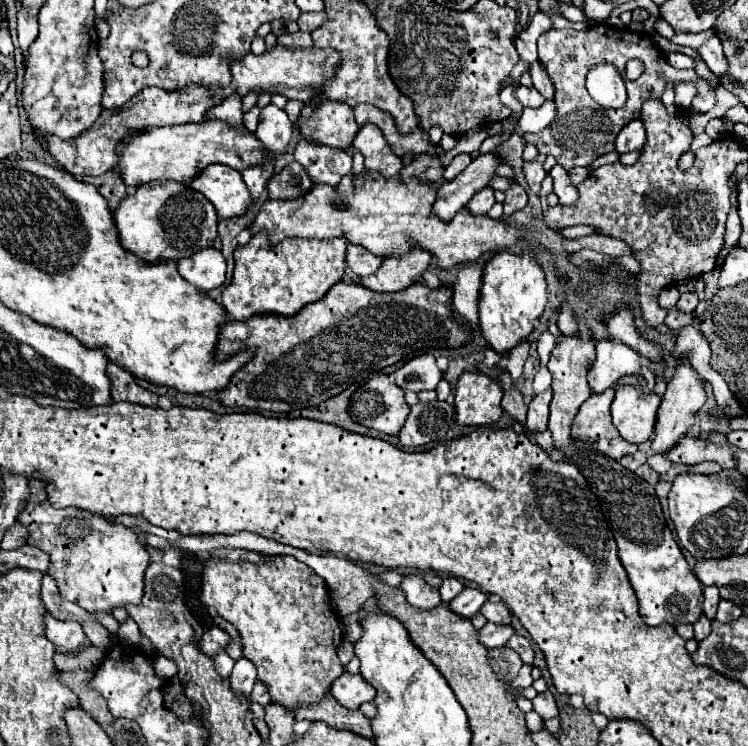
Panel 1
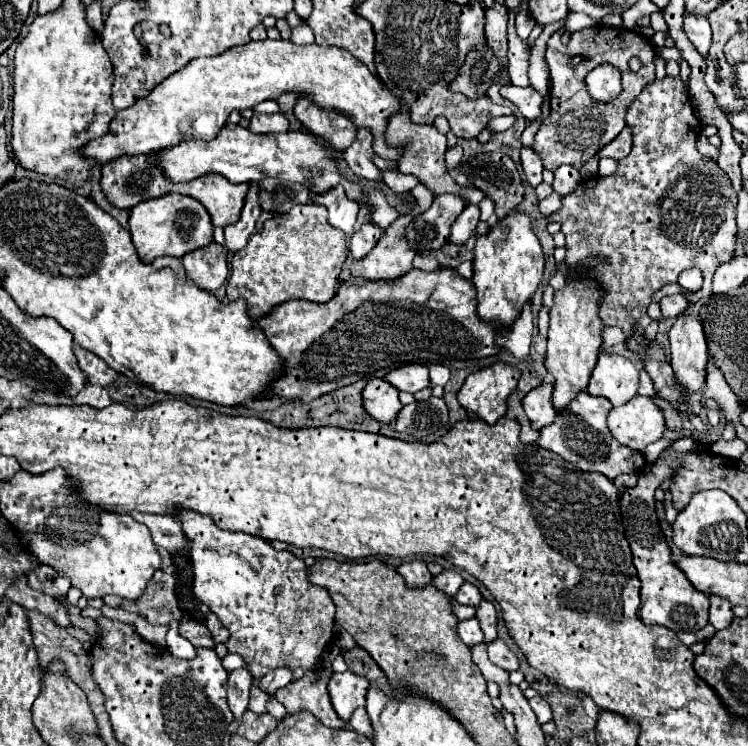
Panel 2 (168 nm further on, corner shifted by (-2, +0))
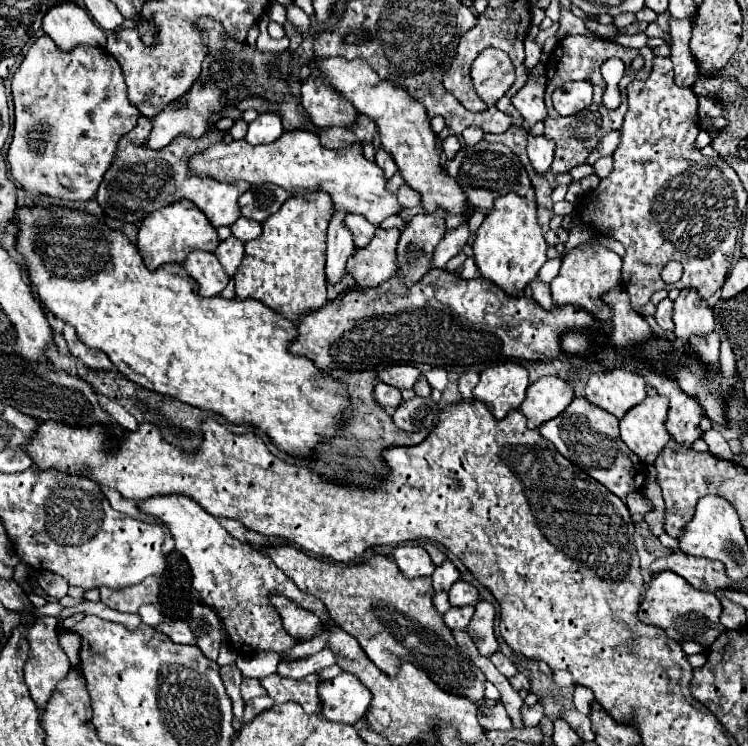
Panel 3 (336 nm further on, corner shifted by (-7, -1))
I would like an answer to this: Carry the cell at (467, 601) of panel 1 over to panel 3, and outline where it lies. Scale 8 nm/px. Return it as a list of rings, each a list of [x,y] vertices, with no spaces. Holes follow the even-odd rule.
[[[463,579],[453,583],[453,587],[447,591],[451,605],[475,605],[477,603],[477,589]]]

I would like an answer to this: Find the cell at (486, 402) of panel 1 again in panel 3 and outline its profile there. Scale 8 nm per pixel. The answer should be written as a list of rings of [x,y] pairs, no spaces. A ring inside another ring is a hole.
[[[507,361],[485,369],[473,395],[489,407],[495,419],[503,419],[511,409],[519,409],[527,387],[527,369],[521,363]]]

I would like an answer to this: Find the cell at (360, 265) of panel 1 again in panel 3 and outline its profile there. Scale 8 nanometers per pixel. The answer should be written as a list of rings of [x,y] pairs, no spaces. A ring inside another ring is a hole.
[[[345,215],[343,225],[353,233],[355,247],[365,247],[365,243],[369,243],[369,239],[377,231],[377,227],[367,219],[361,219],[361,215]]]

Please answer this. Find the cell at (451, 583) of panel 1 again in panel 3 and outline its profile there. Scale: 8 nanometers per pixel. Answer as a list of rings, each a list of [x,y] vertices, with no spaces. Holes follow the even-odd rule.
[[[445,559],[439,567],[435,567],[433,575],[431,575],[431,583],[435,591],[449,591],[449,587],[459,579],[459,571],[455,569],[455,565]]]

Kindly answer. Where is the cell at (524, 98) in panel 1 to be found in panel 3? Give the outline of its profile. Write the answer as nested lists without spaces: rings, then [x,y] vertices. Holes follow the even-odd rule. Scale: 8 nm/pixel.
[[[537,63],[537,67],[531,69],[531,79],[511,97],[511,103],[515,105],[515,109],[523,115],[525,119],[525,127],[533,127],[535,123],[543,121],[547,111],[545,111],[545,103],[543,103],[543,91],[545,91],[546,83],[541,81],[546,73],[546,63]]]

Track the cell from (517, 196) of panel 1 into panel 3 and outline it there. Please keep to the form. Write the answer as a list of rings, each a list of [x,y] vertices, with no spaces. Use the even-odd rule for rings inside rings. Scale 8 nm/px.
[[[479,141],[473,147],[463,145],[453,159],[445,161],[445,169],[449,171],[449,175],[453,175],[453,179],[457,179],[457,183],[461,183],[461,189],[465,191],[469,203],[485,211],[489,211],[493,207],[493,199],[497,199],[497,195],[505,195],[505,191],[527,195],[527,191],[531,189],[529,175],[523,169],[519,157],[501,143]]]

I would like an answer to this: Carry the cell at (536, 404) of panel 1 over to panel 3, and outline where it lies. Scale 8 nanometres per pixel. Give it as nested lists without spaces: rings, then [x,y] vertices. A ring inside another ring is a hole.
[[[541,377],[531,383],[527,397],[521,403],[521,413],[527,417],[527,427],[535,429],[545,421],[561,415],[575,397],[575,389],[561,377]]]

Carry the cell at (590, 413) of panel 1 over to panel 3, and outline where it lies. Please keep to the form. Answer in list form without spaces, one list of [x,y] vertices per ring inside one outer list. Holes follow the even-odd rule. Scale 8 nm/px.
[[[575,397],[569,405],[569,411],[561,415],[561,419],[553,419],[553,423],[545,423],[539,427],[541,435],[549,439],[557,451],[567,457],[571,463],[581,467],[595,481],[603,483],[613,495],[625,499],[633,491],[641,491],[645,483],[645,465],[641,459],[629,451],[629,447],[619,437],[619,419],[613,419],[607,411],[593,407],[585,397]]]

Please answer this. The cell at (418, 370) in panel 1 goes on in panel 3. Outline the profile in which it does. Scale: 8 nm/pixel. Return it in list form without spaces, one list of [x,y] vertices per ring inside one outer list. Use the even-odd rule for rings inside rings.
[[[391,365],[391,367],[377,371],[379,381],[393,385],[397,389],[411,389],[419,375],[421,375],[421,371],[411,367],[411,365]]]

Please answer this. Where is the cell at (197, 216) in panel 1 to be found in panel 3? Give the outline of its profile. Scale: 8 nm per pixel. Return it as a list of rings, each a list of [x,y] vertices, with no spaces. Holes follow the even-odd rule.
[[[181,199],[149,215],[149,219],[141,223],[139,239],[137,239],[137,249],[143,255],[143,261],[149,271],[155,271],[157,267],[167,263],[183,263],[191,251],[213,253],[217,245],[219,245],[217,229],[209,227],[209,221],[205,219],[205,215],[201,215],[201,211],[197,211],[197,207],[193,207],[193,203],[189,203],[187,199]]]

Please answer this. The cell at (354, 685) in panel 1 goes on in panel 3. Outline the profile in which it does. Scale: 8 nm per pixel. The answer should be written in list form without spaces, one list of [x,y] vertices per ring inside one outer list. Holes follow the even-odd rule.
[[[341,673],[335,679],[323,681],[319,685],[321,699],[321,715],[327,721],[355,725],[365,717],[365,709],[369,709],[369,689],[361,687],[353,675]]]

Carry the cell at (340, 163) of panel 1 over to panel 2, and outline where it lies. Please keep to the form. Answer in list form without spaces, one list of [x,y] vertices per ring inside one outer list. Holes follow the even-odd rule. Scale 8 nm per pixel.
[[[334,186],[334,188],[330,188],[328,192],[322,192],[322,194],[312,192],[310,198],[312,198],[314,204],[326,206],[328,222],[334,228],[338,228],[338,230],[342,230],[346,234],[352,234],[352,228],[354,228],[360,206],[358,206],[358,202],[354,202],[354,200],[350,200],[346,196],[342,186]]]

